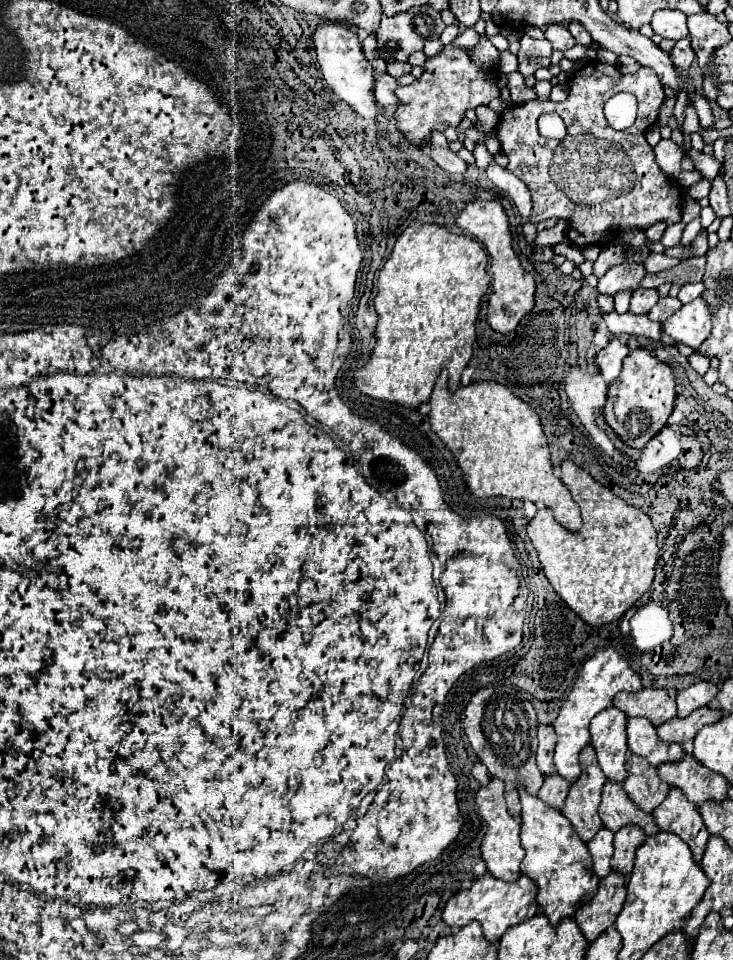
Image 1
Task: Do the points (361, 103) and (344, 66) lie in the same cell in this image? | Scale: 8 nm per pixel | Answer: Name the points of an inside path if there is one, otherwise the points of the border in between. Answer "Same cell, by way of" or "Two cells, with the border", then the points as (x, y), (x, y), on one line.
Same cell, by way of (350, 83)

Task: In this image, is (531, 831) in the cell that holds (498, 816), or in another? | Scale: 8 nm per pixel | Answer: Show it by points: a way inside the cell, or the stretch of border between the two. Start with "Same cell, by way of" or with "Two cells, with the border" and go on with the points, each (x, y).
Two cells, with the border (520, 822), (521, 828), (519, 837), (522, 846), (525, 850), (525, 856), (520, 866), (521, 874)

